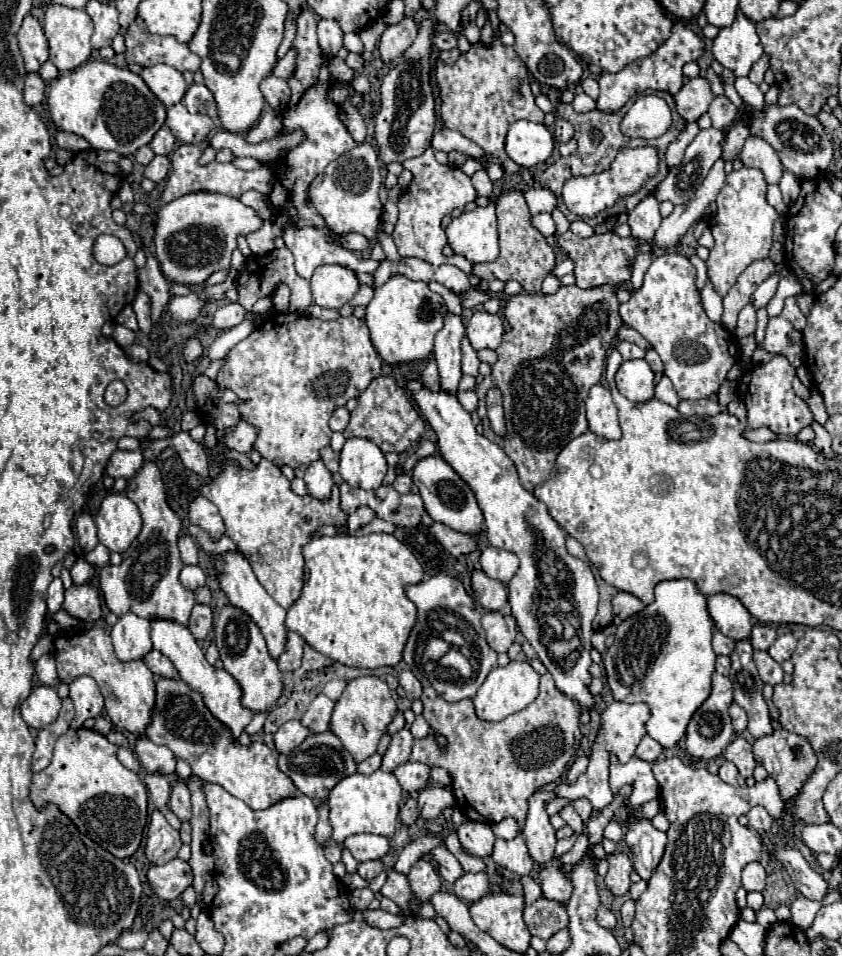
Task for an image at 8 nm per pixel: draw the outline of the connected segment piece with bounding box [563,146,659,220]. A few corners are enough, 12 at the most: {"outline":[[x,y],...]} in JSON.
{"outline":[[623,148],[607,172],[563,186],[583,220],[657,172],[655,148]]}

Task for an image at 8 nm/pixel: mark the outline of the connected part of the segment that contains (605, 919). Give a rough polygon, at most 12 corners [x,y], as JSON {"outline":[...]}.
{"outline":[[603,904],[597,908],[597,924],[609,930],[617,924],[613,912]]}

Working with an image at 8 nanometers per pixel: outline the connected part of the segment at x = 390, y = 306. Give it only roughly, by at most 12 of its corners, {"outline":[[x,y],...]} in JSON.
{"outline":[[393,274],[365,322],[389,364],[423,360],[447,306]]}

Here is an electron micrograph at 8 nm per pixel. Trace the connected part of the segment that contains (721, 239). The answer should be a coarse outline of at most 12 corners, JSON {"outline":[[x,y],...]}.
{"outline":[[757,168],[727,174],[707,280],[719,296],[767,258],[777,212]]}

